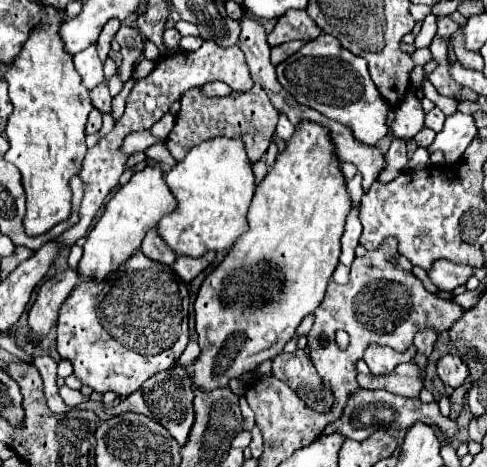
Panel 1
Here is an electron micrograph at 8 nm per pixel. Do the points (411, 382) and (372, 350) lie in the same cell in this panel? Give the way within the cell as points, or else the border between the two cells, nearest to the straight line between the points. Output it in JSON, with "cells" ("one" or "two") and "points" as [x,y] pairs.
{"cells":"two","points":[[371,373],[374,376],[390,376],[390,374],[394,372],[395,367],[397,365],[400,365],[404,362],[412,362]]}

